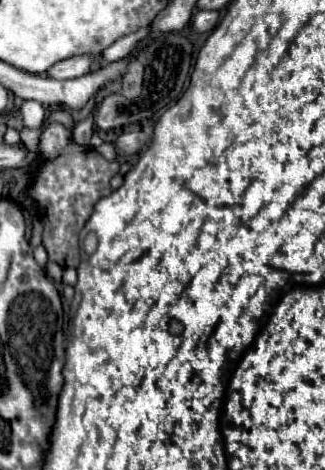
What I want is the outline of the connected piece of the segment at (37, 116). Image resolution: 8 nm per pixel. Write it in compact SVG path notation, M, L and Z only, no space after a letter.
M24 101L20 107L20 113L26 127L40 129L44 125L44 109L38 101Z

